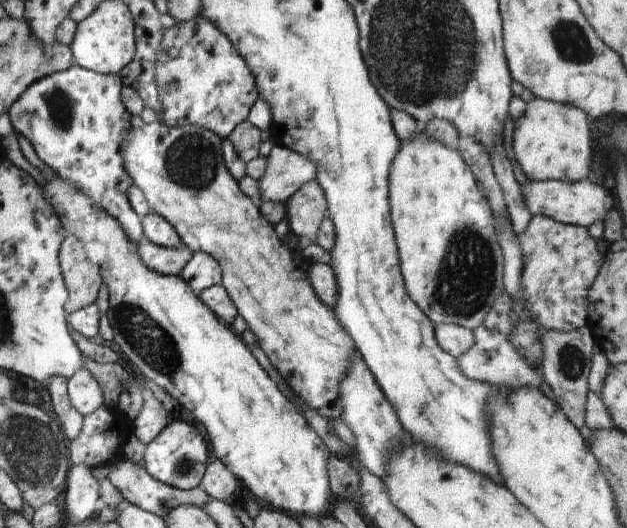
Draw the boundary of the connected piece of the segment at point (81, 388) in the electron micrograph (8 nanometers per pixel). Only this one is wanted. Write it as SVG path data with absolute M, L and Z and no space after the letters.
M84 367L76 370L67 379L67 394L73 409L83 416L90 415L103 405L103 395L100 384Z

